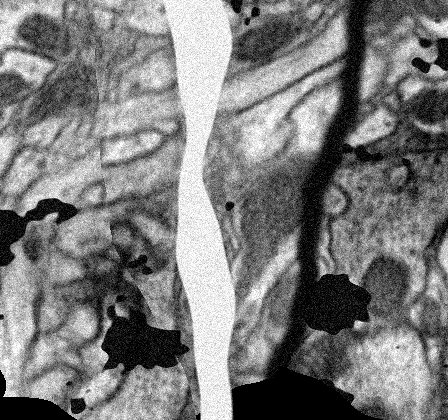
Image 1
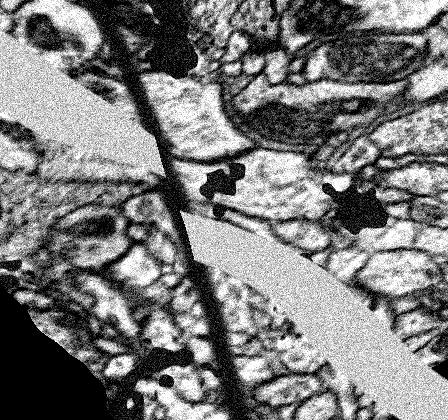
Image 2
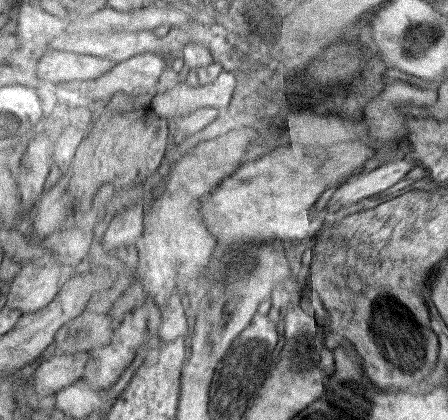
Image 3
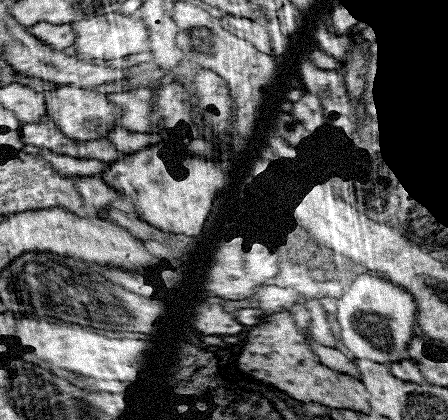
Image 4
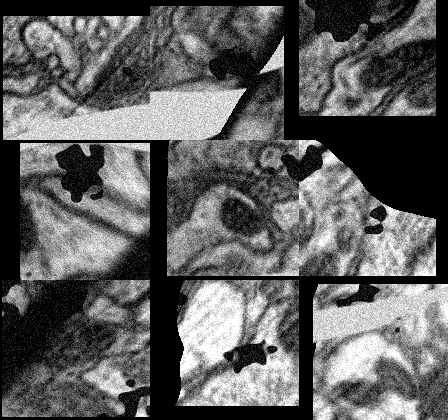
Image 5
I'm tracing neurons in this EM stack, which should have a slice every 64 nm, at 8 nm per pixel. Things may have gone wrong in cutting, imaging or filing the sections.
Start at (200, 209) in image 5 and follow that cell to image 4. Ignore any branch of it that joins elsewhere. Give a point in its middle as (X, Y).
(279, 356)

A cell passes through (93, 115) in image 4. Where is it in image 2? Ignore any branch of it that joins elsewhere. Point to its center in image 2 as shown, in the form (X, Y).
(429, 209)

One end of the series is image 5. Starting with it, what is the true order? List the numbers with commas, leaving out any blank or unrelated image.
5, 1, 2, 3, 4

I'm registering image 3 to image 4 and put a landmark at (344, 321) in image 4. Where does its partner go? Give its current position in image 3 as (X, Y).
(408, 67)

